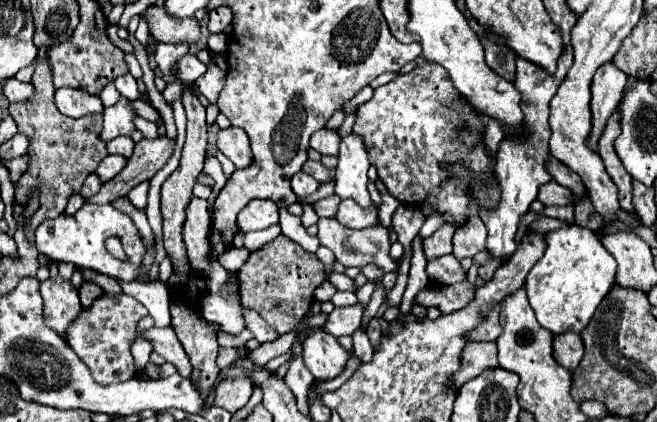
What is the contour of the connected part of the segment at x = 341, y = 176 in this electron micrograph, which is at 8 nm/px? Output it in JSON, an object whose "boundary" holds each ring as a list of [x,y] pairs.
{"boundary":[[[354,132],[346,134],[340,142],[338,166],[336,166],[336,194],[344,198],[354,198],[358,204],[370,204],[370,194],[366,190],[370,160],[364,140]]]}

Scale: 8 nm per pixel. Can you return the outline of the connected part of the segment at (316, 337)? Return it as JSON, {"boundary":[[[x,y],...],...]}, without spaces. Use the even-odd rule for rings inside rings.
{"boundary":[[[312,328],[312,334],[304,340],[302,358],[316,380],[332,380],[344,370],[348,352],[326,330]]]}

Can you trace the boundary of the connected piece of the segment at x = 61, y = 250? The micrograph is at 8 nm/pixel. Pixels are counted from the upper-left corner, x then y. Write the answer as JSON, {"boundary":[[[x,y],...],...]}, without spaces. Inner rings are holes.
{"boundary":[[[84,204],[72,216],[60,214],[54,220],[44,220],[36,230],[36,246],[38,246],[40,254],[46,254],[56,262],[72,262],[76,268],[90,268],[90,270],[108,274],[112,278],[120,278],[124,282],[138,278],[138,268],[142,262],[142,256],[146,254],[146,248],[140,240],[140,234],[136,230],[134,222],[110,204],[102,204],[102,206]],[[108,236],[118,236],[122,240],[124,248],[128,248],[128,256],[130,256],[128,262],[122,262],[122,260],[110,256],[110,252],[104,246],[104,240]]]}

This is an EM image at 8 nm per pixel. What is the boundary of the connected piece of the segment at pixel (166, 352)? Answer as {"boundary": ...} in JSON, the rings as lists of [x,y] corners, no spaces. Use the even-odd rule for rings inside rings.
{"boundary":[[[168,326],[168,328],[148,328],[142,332],[142,338],[148,340],[154,348],[154,352],[158,352],[166,362],[172,362],[178,366],[178,372],[184,378],[190,378],[192,372],[192,364],[180,344],[180,340],[176,340],[176,332]]]}

